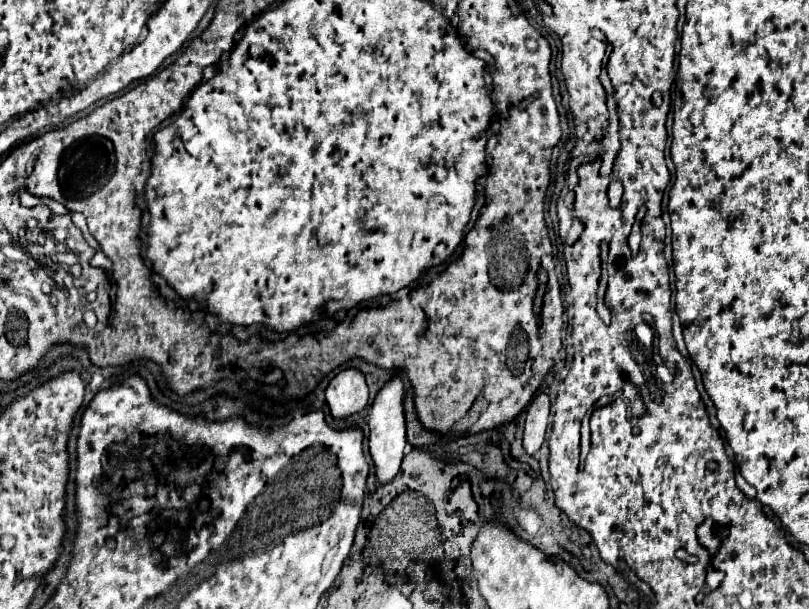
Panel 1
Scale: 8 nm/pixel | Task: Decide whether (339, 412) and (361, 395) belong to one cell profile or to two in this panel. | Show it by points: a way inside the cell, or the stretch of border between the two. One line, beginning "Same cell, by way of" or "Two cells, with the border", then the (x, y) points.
Same cell, by way of (350, 401)

